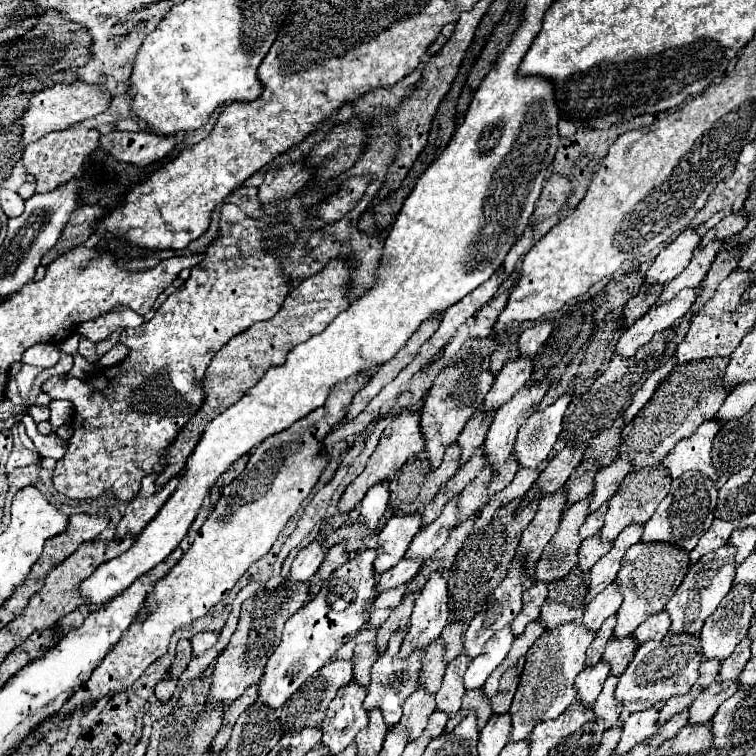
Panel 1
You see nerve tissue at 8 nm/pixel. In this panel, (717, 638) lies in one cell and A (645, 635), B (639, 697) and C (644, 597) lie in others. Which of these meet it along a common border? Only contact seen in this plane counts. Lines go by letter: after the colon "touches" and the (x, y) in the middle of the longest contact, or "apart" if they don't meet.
A: apart
B: touches (700, 647)
C: apart

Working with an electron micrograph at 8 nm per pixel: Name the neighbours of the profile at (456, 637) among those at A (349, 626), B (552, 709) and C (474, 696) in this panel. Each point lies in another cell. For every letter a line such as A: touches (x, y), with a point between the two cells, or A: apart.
A: apart
B: apart
C: apart

